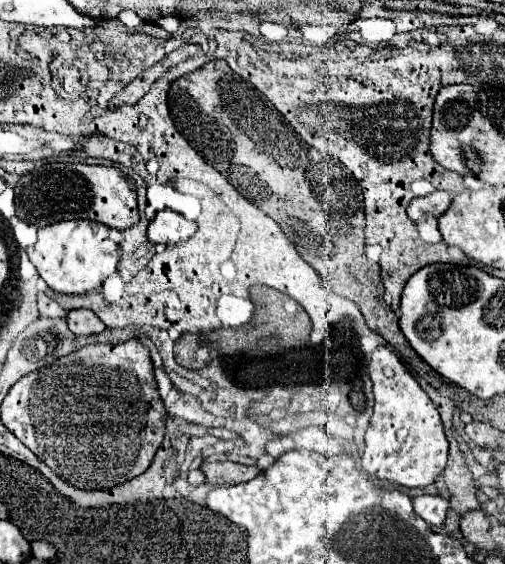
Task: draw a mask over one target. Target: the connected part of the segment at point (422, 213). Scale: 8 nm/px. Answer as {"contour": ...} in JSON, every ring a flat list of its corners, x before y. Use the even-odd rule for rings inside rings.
{"contour":[[436,190,436,192,432,192,424,198,414,198,408,206,408,218,414,220,414,222,428,220,428,218,438,218,446,212,450,202,452,202,452,198,444,190]]}

